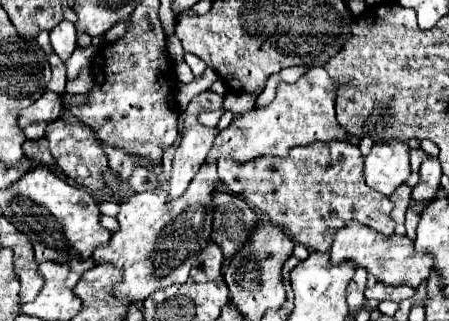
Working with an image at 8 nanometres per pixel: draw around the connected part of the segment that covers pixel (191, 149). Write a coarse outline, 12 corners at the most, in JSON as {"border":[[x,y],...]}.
{"border":[[201,92],[181,114],[169,198],[179,198],[205,162],[217,128],[197,116],[223,104],[223,96]]}

